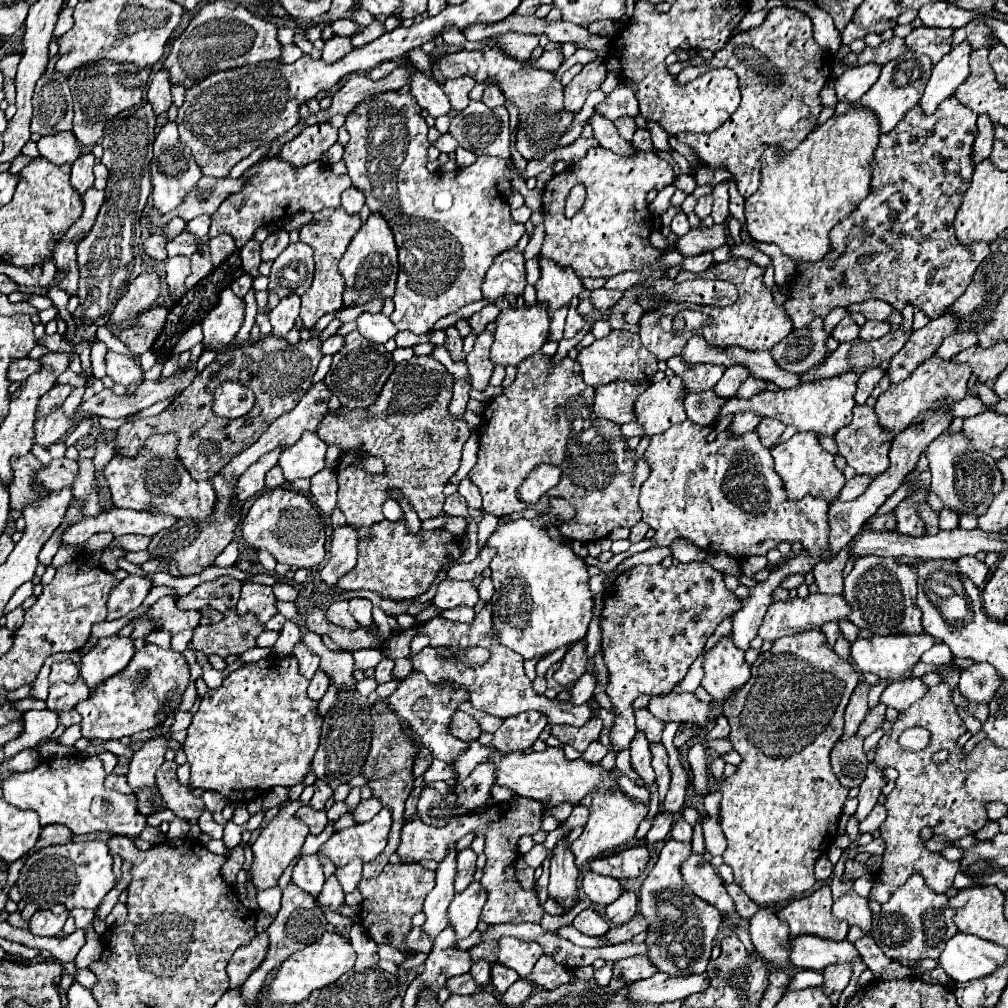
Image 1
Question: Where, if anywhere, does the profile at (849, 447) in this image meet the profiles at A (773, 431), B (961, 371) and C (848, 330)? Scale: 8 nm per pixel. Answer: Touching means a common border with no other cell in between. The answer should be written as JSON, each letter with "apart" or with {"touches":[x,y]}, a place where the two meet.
{"A":"apart","B":{"touches":[881,424]},"C":"apart"}

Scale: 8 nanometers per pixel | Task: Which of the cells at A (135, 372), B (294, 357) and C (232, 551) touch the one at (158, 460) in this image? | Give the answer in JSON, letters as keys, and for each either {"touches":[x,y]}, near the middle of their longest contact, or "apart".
{"A":"apart","B":{"touches":[174,451]},"C":"apart"}

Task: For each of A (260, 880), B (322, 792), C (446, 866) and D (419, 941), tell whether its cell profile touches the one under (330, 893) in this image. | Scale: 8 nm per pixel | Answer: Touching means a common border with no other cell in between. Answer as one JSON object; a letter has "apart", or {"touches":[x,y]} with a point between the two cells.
{"A":"apart","B":"apart","C":"apart","D":"apart"}

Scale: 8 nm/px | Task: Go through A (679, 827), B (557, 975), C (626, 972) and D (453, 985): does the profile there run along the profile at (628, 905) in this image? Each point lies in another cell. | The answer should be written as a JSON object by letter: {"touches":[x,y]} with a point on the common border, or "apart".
{"A":"apart","B":"apart","C":"apart","D":"apart"}

